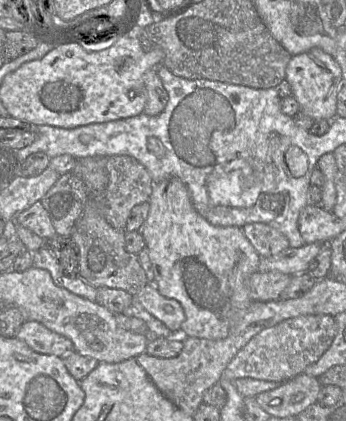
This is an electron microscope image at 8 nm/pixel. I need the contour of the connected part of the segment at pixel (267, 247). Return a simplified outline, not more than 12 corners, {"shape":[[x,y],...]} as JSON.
{"shape":[[266,224],[242,229],[261,258],[290,247],[286,236]]}

